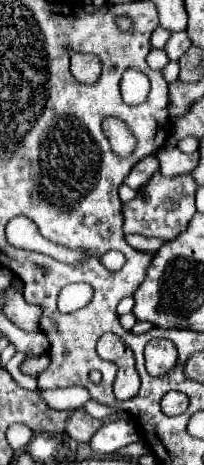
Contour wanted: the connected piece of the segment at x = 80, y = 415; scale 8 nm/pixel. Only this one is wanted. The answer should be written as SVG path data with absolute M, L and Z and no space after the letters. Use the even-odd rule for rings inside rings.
M75 410L73 416L69 418L69 424L67 424L67 434L77 440L77 442L89 442L91 436L103 426L103 422L99 420L93 420L91 416L85 416L85 412L81 410Z

